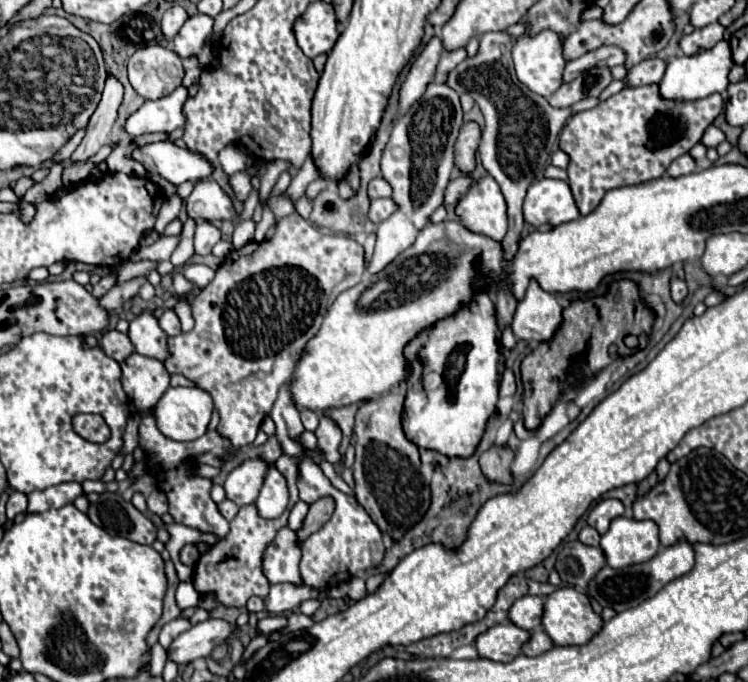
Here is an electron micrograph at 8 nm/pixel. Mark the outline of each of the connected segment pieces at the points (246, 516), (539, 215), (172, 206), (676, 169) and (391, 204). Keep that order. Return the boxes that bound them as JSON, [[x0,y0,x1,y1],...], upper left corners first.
[[193,455,299,607],[523,179,579,227],[154,195,183,233],[667,153,695,177],[369,197,397,223]]

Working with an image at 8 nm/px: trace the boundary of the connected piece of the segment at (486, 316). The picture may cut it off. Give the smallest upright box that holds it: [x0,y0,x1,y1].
[403,289,505,457]

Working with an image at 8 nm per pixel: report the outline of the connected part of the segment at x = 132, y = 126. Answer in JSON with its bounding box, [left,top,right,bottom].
[125,87,187,137]

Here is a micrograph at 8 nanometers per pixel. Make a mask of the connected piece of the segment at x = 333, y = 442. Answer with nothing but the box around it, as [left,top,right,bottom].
[315,415,341,465]

